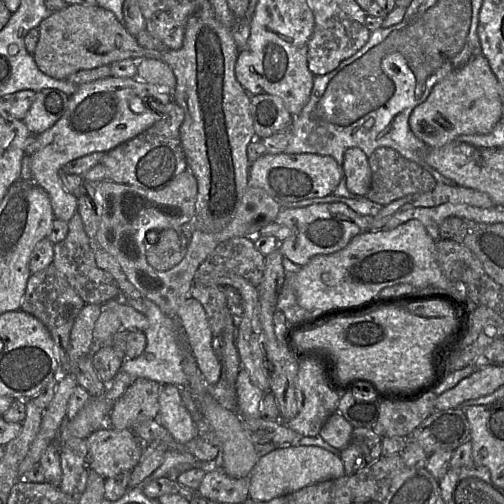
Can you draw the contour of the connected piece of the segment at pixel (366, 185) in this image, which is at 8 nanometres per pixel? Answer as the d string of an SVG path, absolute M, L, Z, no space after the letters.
M357 147L347 149L341 167L347 189L354 195L366 197L371 184L371 170L366 154Z

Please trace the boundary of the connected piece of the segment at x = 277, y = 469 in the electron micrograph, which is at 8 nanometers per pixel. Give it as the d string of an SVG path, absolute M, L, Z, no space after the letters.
M316 446L284 447L259 457L249 475L249 498L254 501L268 502L307 486L341 478L344 475L345 468L341 458L323 448Z

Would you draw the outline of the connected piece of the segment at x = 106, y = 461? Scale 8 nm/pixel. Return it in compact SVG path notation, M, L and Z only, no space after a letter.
M102 428L86 440L87 468L105 479L133 470L145 447L131 429Z

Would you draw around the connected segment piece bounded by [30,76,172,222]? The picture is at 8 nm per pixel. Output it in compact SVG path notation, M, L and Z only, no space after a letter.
M110 76L81 84L69 97L62 117L51 128L36 136L38 149L30 156L32 181L49 195L55 219L70 221L78 206L77 197L61 185L61 168L70 161L94 152L109 152L154 125L160 120L161 114L148 105L151 98L167 105L172 101L172 93L137 77Z

